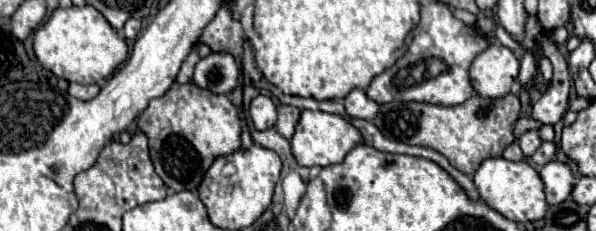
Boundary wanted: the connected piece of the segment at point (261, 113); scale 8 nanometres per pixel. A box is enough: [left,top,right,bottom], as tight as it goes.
[250,94,276,130]

